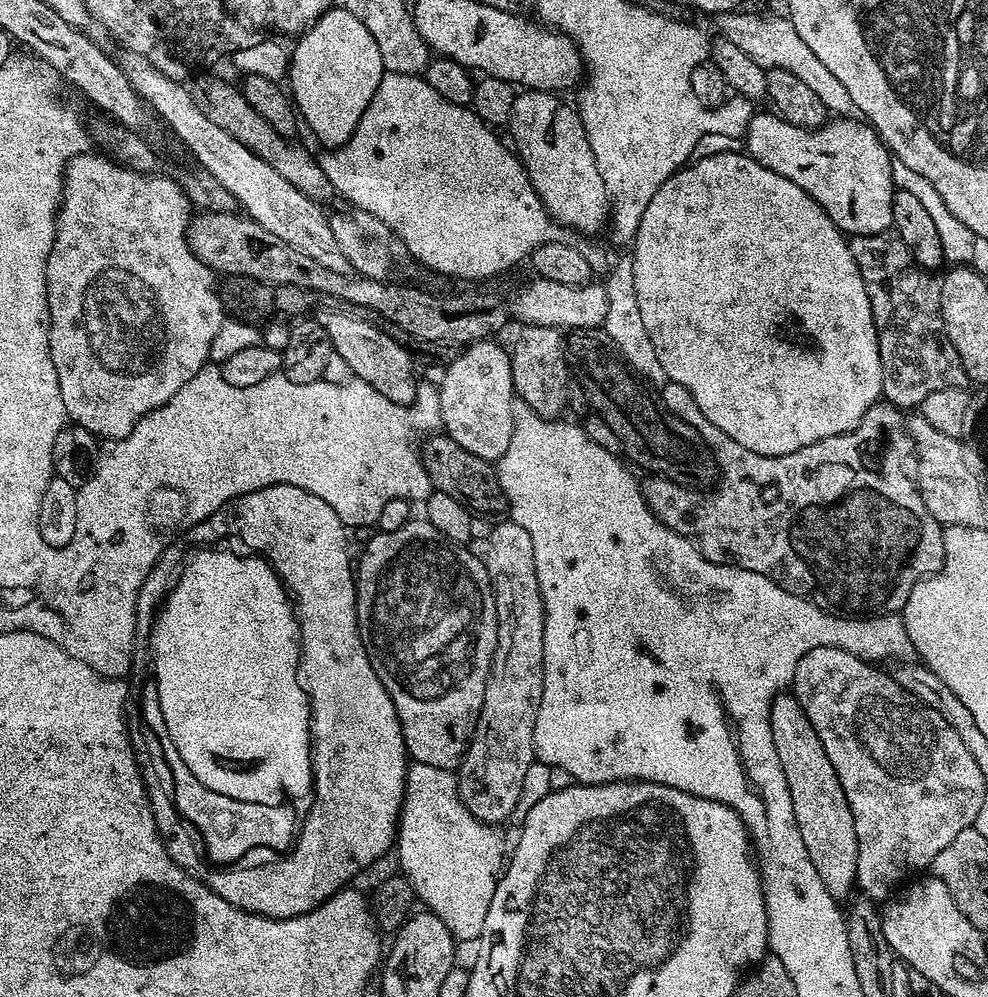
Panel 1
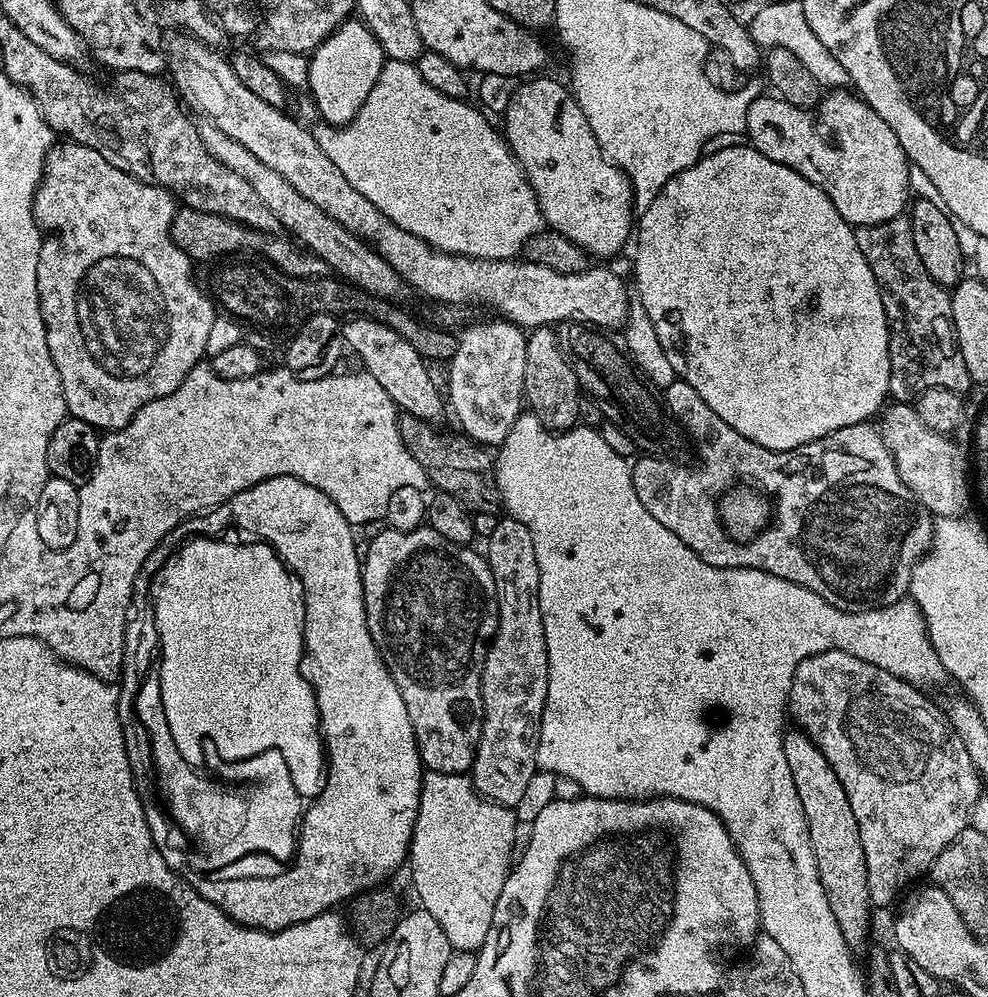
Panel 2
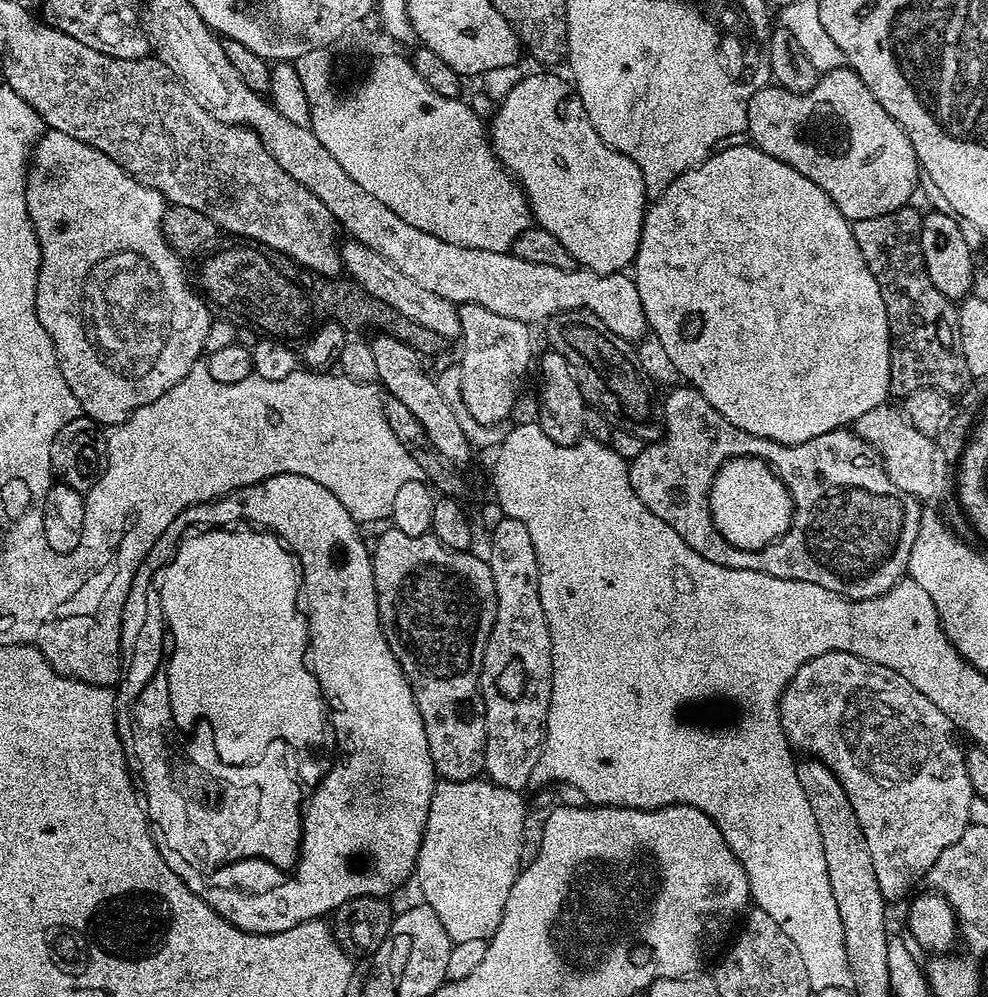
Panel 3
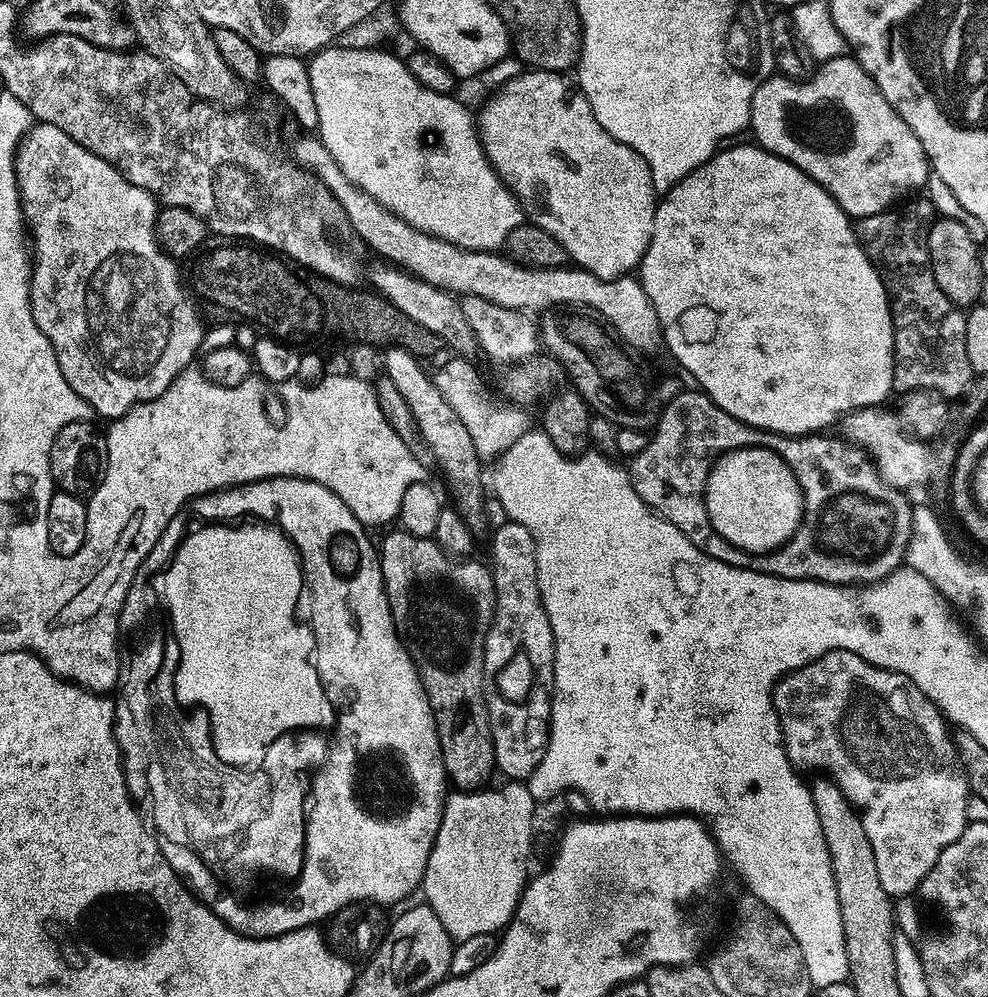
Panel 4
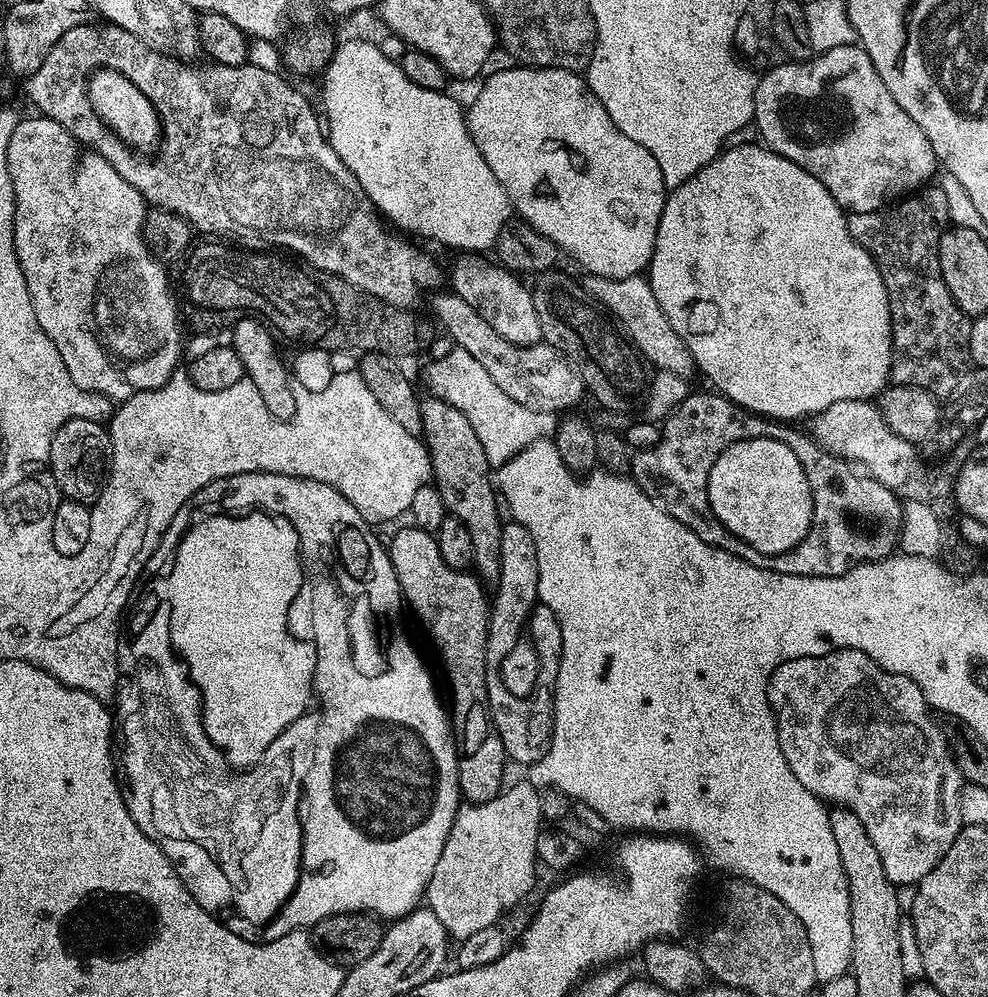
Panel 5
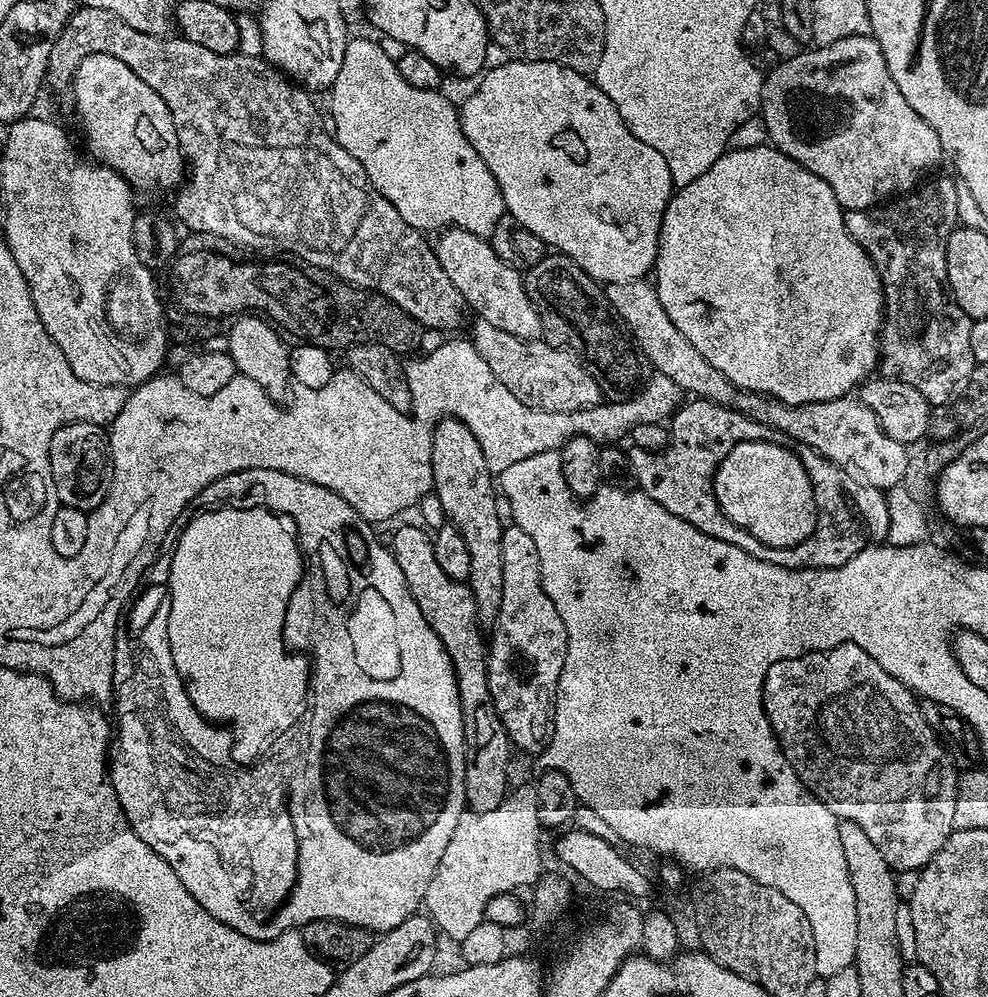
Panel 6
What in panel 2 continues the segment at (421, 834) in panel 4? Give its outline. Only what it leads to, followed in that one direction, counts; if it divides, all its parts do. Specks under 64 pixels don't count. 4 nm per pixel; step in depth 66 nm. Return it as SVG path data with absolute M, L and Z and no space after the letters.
M279 476L278 478L266 478L266 482L258 482L234 494L226 505L226 511L232 515L232 520L238 527L245 528L252 535L249 537L270 545L284 559L284 565L292 571L293 576L297 576L302 582L302 590L308 591L308 660L312 660L312 664L308 664L308 672L312 672L312 680L316 680L316 688L320 688L320 708L324 708L324 728L328 728L328 744L332 744L332 753L336 758L330 767L332 780L328 780L327 791L322 794L323 799L320 800L320 804L312 808L312 816L308 816L308 828L304 828L304 848L300 847L300 864L296 864L296 868L292 868L288 876L280 876L280 880L268 880L267 878L226 878L225 880L205 878L199 880L194 873L185 871L183 878L189 888L195 888L198 894L202 894L202 898L206 898L206 902L214 902L215 905L221 906L223 913L227 916L233 917L235 912L243 910L248 914L254 914L254 928L256 928L256 916L266 916L266 924L280 924L283 928L289 928L315 916L321 916L322 913L340 906L336 904L342 903L343 900L344 903L351 901L352 897L360 895L361 892L367 892L369 888L383 885L387 881L384 879L391 872L398 871L403 860L405 863L409 859L412 835L420 809L420 791L424 785L426 769L420 760L420 751L416 745L416 735L414 726L410 722L410 714L406 714L406 702L402 702L402 694L394 678L389 674L387 666L384 665L384 660L380 657L380 652L368 629L368 615L364 605L362 556L359 551L356 553L356 540L352 537L354 528L342 514L342 510L338 510L338 506L334 506L334 502L326 498L322 490L293 476Z

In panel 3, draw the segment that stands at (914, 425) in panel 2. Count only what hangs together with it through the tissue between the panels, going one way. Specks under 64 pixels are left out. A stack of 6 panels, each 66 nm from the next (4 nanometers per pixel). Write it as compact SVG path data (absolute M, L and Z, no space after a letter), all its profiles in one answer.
M892 402L874 406L874 410L866 410L854 422L854 431L876 452L880 453L880 461L884 464L886 474L894 486L903 492L905 497L928 496L931 492L949 491L950 472L948 476L948 460L939 448L937 441L930 436L924 436L912 425L907 411L898 409Z

